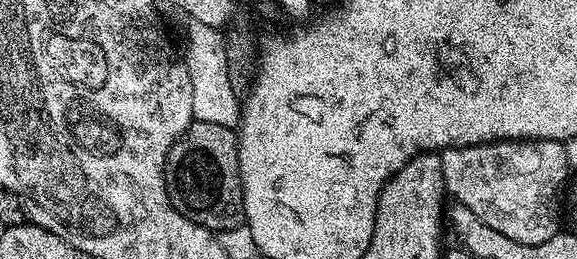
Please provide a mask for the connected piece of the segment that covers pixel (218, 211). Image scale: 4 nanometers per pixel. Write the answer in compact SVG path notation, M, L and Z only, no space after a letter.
M191 122L173 149L169 149L165 185L173 209L198 227L218 233L244 226L238 134L225 125Z

